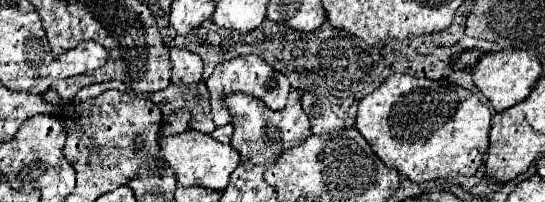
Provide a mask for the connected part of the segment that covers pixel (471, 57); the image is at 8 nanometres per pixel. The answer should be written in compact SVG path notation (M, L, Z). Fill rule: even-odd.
M479 51L461 53L461 55L459 55L459 59L457 59L457 63L453 65L453 69L463 69L463 67L467 67L467 65L473 65L479 57L481 57L481 53L479 53Z

